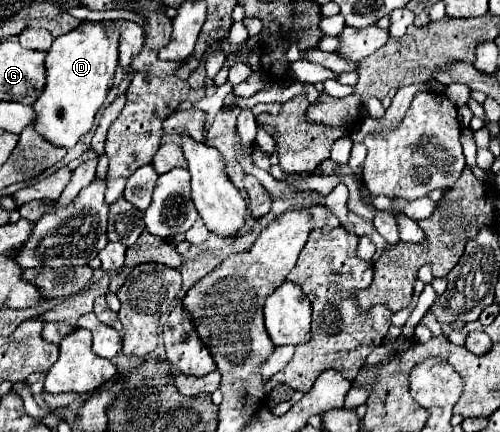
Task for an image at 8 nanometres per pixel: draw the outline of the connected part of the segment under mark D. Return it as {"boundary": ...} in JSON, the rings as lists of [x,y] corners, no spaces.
{"boundary":[[[81,23],[77,29],[57,37],[47,53],[45,59],[45,67],[47,67],[47,85],[45,91],[41,93],[41,97],[33,103],[37,119],[33,129],[37,133],[41,133],[49,143],[53,143],[55,147],[73,147],[93,125],[95,113],[101,109],[101,105],[105,103],[107,93],[113,87],[113,77],[115,77],[115,69],[119,65],[119,51],[117,51],[117,43],[119,43],[119,31],[113,31],[111,35],[105,33],[105,23]]]}

